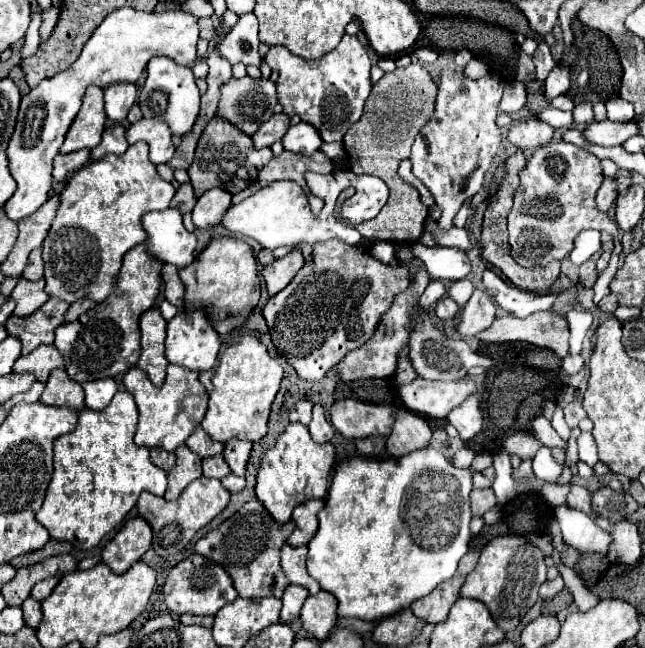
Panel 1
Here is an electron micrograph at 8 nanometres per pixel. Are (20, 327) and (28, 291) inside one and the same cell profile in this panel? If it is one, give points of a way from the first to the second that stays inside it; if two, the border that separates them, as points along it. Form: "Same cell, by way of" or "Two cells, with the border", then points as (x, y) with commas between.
Two cells, with the border (13, 315), (17, 317), (29, 316), (30, 314), (33, 314), (36, 310), (38, 310), (38, 308), (41, 308), (51, 297)

